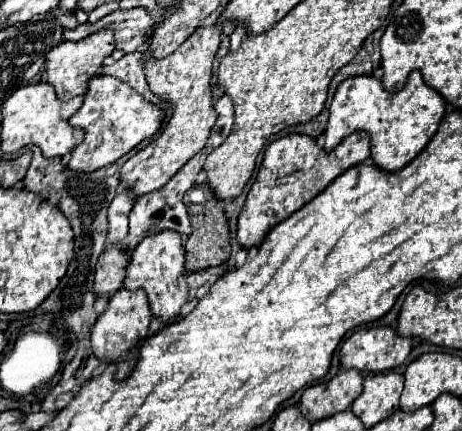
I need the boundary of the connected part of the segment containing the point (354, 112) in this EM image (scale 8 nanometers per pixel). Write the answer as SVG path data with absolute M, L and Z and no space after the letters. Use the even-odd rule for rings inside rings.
M415 70L405 88L399 90L397 94L391 94L383 88L381 80L373 78L373 76L355 76L349 78L345 82L339 84L335 98L331 102L329 108L329 122L327 122L327 130L325 130L325 152L331 152L343 138L347 138L353 132L367 132L371 138L371 160L377 168L381 168L383 172L397 172L401 170L405 164L409 164L433 138L433 134L437 132L437 126L441 122L441 118L445 116L445 100L441 98L441 94L437 94L433 88L429 88L421 74Z

